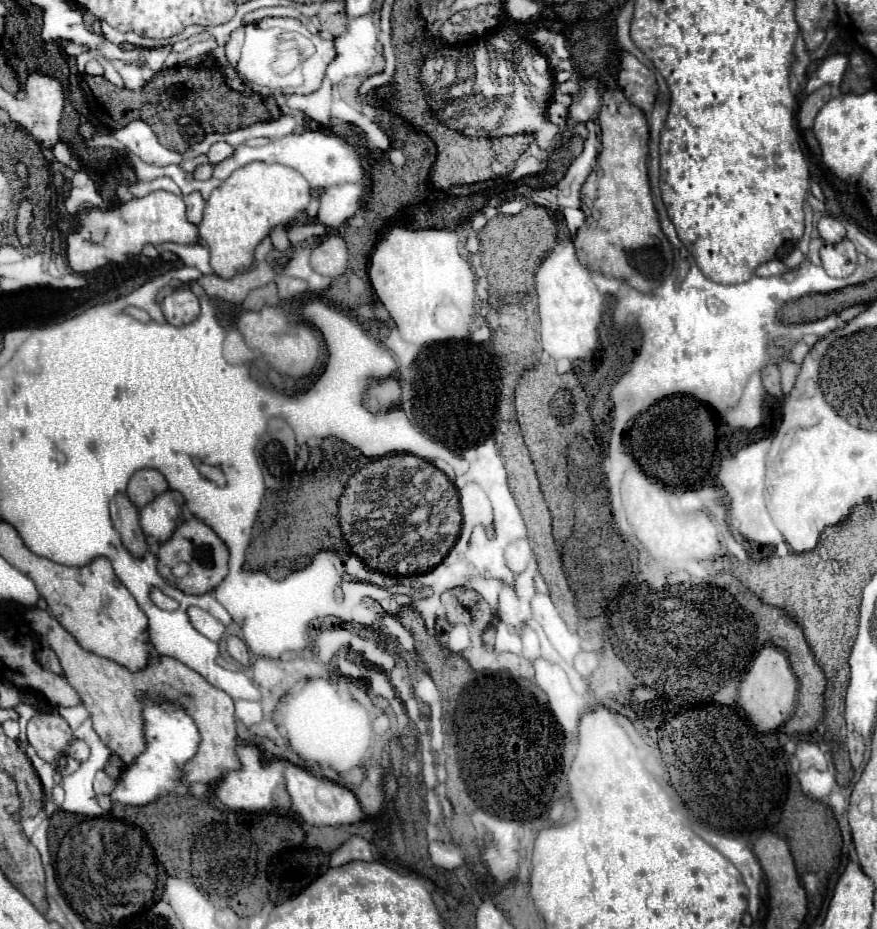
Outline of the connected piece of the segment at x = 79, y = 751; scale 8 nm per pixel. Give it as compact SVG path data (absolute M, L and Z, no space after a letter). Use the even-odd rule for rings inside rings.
M73 741L67 749L67 755L77 759L77 761L85 761L89 757L89 747L83 741Z

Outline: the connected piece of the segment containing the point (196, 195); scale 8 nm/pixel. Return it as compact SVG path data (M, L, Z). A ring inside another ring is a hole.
M193 191L193 193L185 195L183 199L185 199L187 211L189 211L189 219L193 219L193 223L197 223L197 225L199 225L201 215L203 215L203 207L205 207L205 199L201 197L201 193L199 193L199 191Z

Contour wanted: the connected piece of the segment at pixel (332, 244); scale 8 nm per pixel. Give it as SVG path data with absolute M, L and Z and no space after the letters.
M337 233L329 235L311 251L311 267L315 267L319 275L325 275L329 279L337 279L345 273L347 259L347 245Z

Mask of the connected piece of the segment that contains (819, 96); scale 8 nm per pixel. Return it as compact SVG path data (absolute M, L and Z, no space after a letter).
M825 85L825 87L819 87L817 91L813 91L811 95L807 95L799 107L799 113L797 113L797 123L801 129L809 129L813 127L813 119L817 115L817 111L831 99L831 87Z

